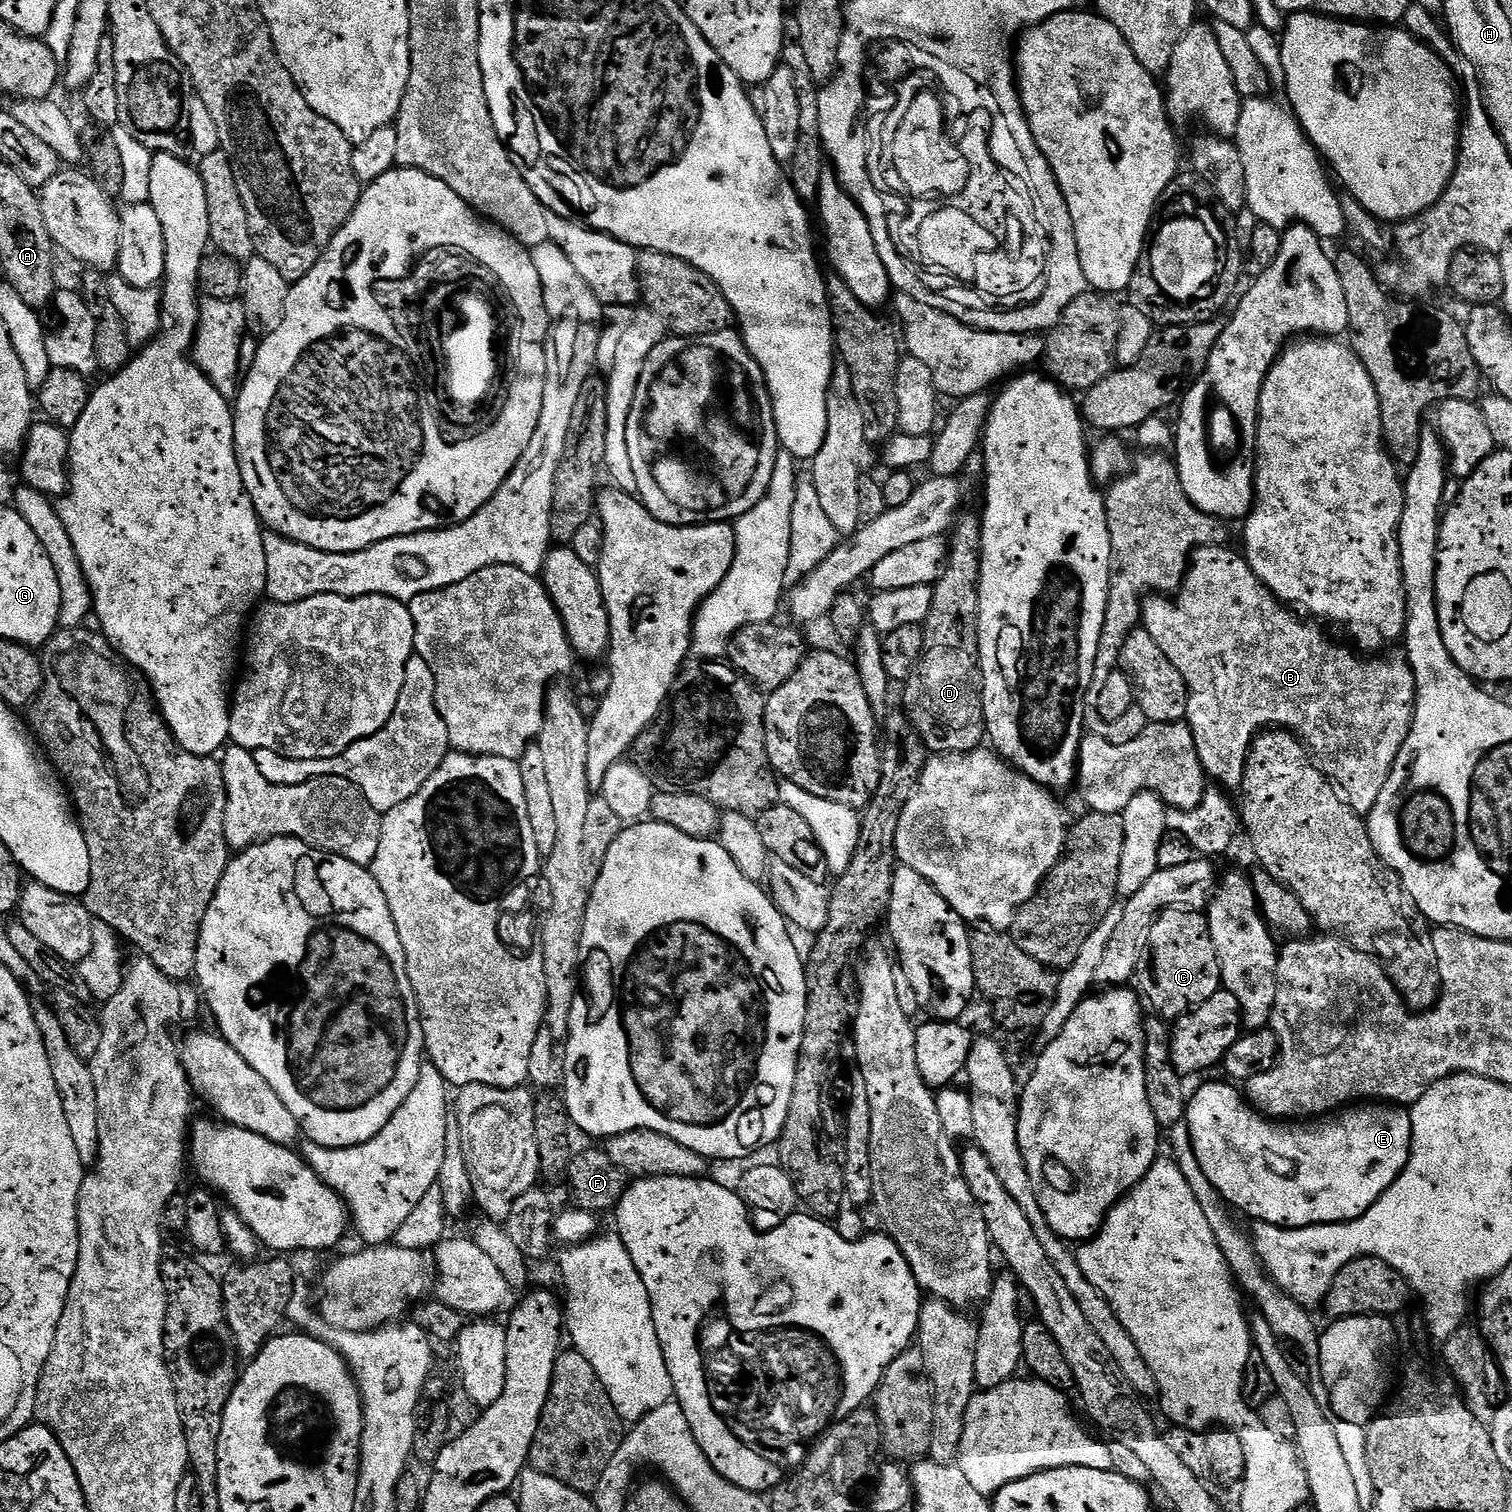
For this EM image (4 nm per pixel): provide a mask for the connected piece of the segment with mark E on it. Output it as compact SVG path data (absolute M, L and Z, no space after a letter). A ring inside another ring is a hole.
M1231 1083L1204 1084L1197 1092L1191 1093L1188 1101L1188 1115L1186 1117L1190 1138L1193 1142L1194 1154L1197 1155L1198 1165L1202 1168L1203 1174L1210 1180L1214 1190L1228 1206L1231 1206L1237 1213L1245 1212L1249 1221L1261 1224L1277 1224L1280 1228L1305 1228L1306 1226L1318 1226L1319 1224L1347 1224L1350 1220L1357 1220L1390 1186L1400 1177L1402 1170L1407 1166L1408 1159L1412 1153L1412 1113L1404 1106L1348 1106L1343 1110L1337 1110L1323 1118L1313 1119L1311 1122L1281 1122L1276 1118L1269 1118L1256 1111L1248 1103L1245 1093L1240 1092L1239 1087Z

